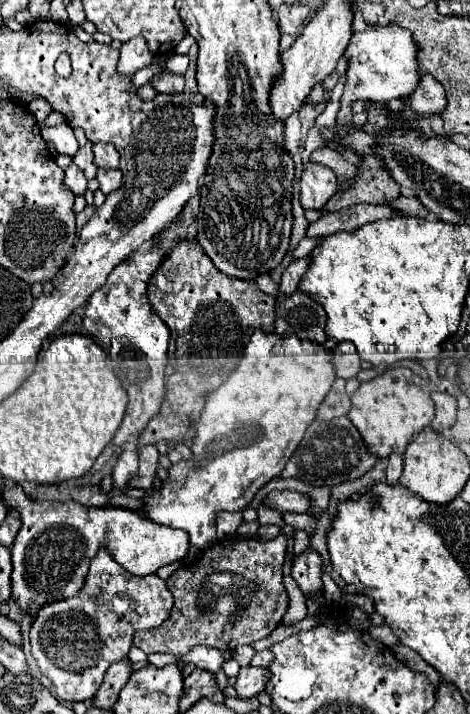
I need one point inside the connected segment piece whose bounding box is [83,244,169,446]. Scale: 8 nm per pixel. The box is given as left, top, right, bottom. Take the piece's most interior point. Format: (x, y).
(121, 308)

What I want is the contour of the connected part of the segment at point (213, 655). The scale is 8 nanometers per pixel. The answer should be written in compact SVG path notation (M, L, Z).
M195 646L195 648L191 648L191 652L187 652L187 656L179 658L179 664L193 664L201 670L215 674L223 666L223 656L221 656L221 650L217 650L217 648Z

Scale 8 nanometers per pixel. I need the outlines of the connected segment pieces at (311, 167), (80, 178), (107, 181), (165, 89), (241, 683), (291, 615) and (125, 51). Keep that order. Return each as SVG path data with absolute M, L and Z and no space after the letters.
M309 162L299 180L299 200L303 208L319 210L337 192L337 188L339 184L331 168Z
M71 164L67 170L65 170L65 178L63 178L63 184L77 196L83 196L85 190L87 190L87 178L83 176L83 172L79 172L79 168L75 164Z
M98 168L96 179L99 182L99 189L103 194L111 194L117 188L121 188L121 184L123 184L123 176L121 176L121 170L119 168L117 170Z
M163 72L151 80L151 86L163 94L181 94L183 92L183 76Z
M253 666L241 668L241 672L237 676L237 682L235 682L237 696L239 698L253 698L253 696L257 696L265 688L265 684L267 684L267 676L271 676L267 668L253 668Z
M289 574L283 578L283 582L285 582L285 588L289 592L289 608L287 608L287 614L283 616L283 622L285 624L295 624L295 622L299 622L307 616L305 594L301 592L301 588L293 582L293 578Z
M137 36L137 38L123 42L117 70L121 74L133 76L137 70L149 66L153 62L153 58L155 58L155 54L147 48L147 42L143 40L143 36Z

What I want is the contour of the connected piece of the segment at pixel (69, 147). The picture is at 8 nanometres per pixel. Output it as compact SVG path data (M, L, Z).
M67 122L55 126L55 128L49 128L49 126L43 126L41 128L41 134L47 142L53 142L55 144L55 150L57 154L69 154L69 156L75 156L79 144L73 136L73 130Z

